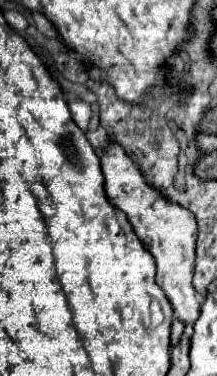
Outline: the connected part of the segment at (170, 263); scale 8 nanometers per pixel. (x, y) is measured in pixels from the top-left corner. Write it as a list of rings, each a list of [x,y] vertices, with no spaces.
[[[111,143],[107,151],[99,153],[99,157],[105,175],[105,193],[109,201],[127,215],[135,235],[153,255],[157,263],[157,285],[165,291],[173,307],[173,315],[181,323],[193,325],[201,310],[201,301],[191,285],[195,269],[195,237],[197,237],[197,221],[193,213],[167,201],[159,191],[151,189],[151,185],[143,181],[139,169],[135,169],[133,161],[123,153],[123,149],[119,149],[119,145]]]

